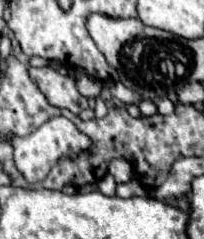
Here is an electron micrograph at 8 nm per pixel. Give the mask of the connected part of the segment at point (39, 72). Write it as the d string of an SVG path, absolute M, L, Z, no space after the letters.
M29 67L29 77L39 85L45 99L53 107L69 109L71 113L81 113L89 107L87 99L79 93L73 77L61 75L51 67Z

